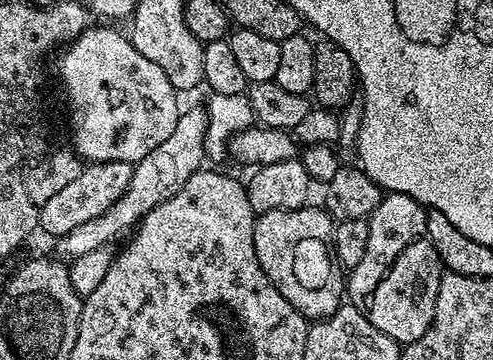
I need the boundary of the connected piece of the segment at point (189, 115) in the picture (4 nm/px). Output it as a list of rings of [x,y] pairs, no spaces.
[[[204,105],[189,106],[186,110],[184,107],[177,115],[177,123],[171,136],[167,136],[163,144],[155,144],[155,148],[151,148],[151,152],[147,152],[143,160],[135,163],[131,180],[123,196],[119,196],[119,200],[111,204],[107,212],[81,222],[79,228],[71,228],[71,232],[62,234],[56,239],[56,257],[61,260],[72,260],[95,248],[103,248],[116,243],[115,240],[120,234],[127,233],[129,229],[130,233],[142,218],[148,218],[155,207],[171,200],[171,196],[175,196],[175,192],[179,192],[179,188],[183,188],[183,184],[191,180],[193,173],[202,169],[204,162],[201,161],[206,161],[205,137],[208,123],[209,118],[205,115]]]

